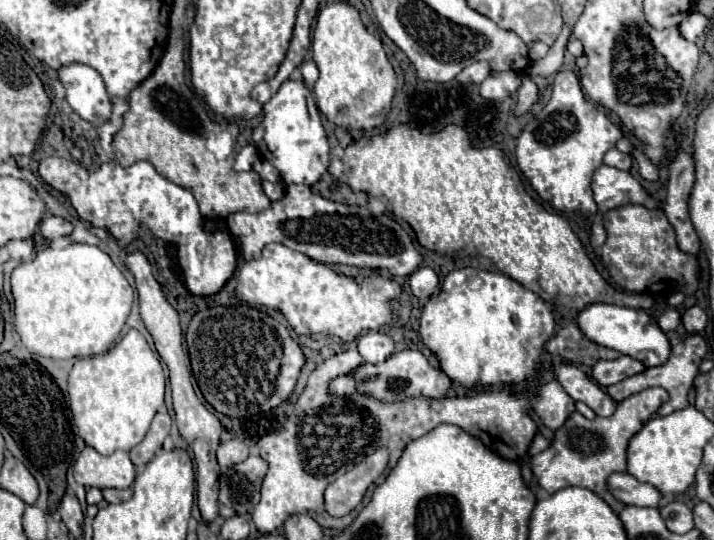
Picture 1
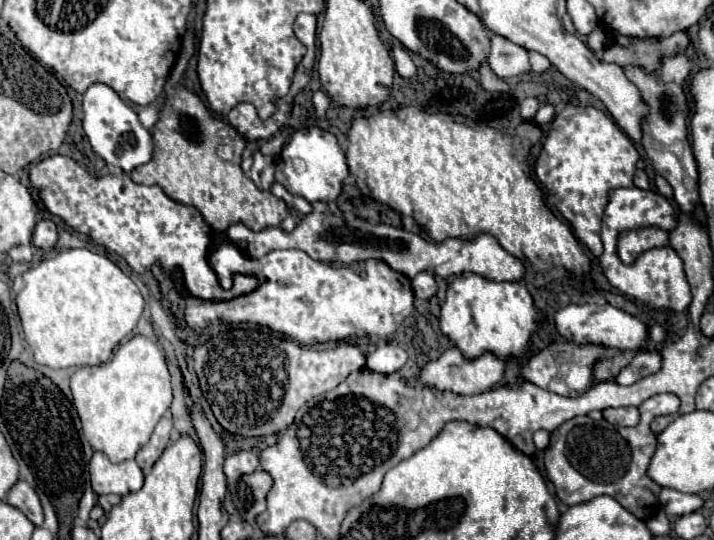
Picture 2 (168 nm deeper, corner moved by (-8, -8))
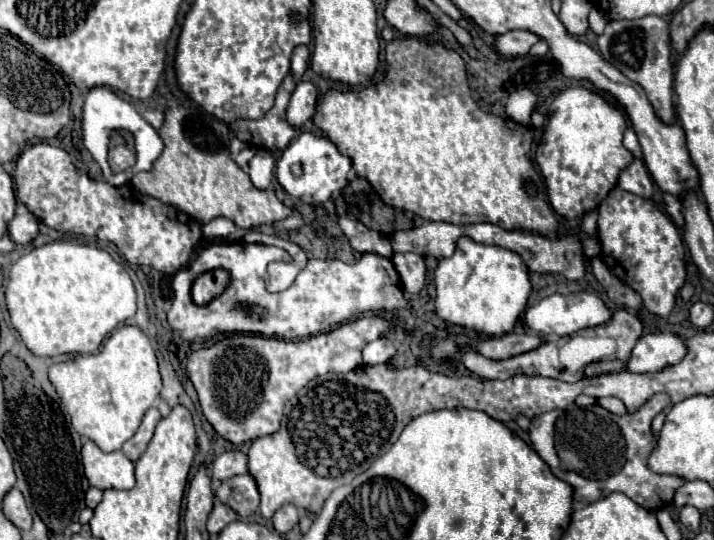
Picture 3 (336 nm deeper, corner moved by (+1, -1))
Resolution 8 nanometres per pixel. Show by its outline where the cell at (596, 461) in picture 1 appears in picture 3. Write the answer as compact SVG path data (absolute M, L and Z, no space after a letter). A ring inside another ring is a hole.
M666 393L654 395L640 411L624 415L614 415L598 403L592 407L578 407L572 403L566 409L554 409L532 417L528 433L534 451L548 463L552 473L574 487L574 499L578 503L588 505L620 491L644 509L658 511L666 507L676 489L686 483L682 477L660 475L648 467L648 457L656 447L656 437L650 429L652 419L668 405L670 399ZM620 433L624 443L620 443Z

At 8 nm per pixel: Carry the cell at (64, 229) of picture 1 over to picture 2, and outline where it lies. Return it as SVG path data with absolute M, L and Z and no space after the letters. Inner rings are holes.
M41 220L37 222L35 230L33 230L33 244L41 250L49 250L57 244L59 240L59 230L51 220Z

